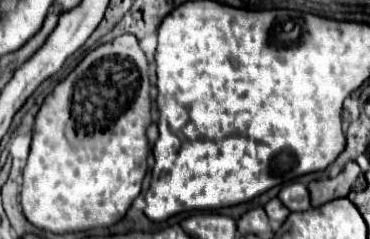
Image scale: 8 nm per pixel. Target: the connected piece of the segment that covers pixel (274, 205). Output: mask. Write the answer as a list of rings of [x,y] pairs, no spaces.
[[[272,198],[264,208],[266,208],[268,218],[276,220],[276,222],[284,222],[286,216],[290,214],[290,210],[286,210],[286,206],[282,206],[282,202],[278,198]]]

